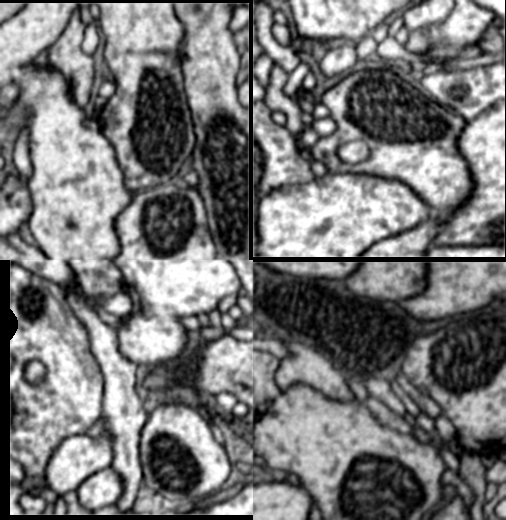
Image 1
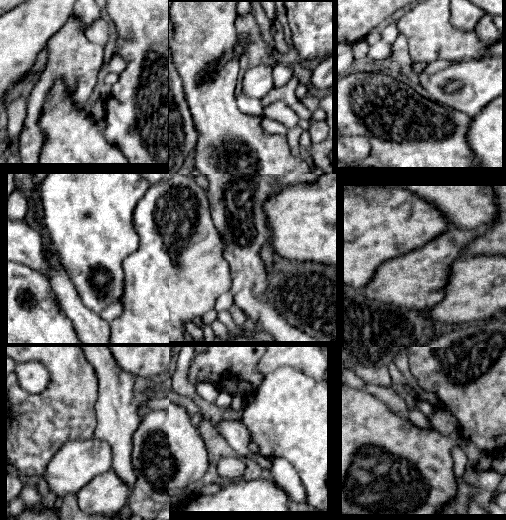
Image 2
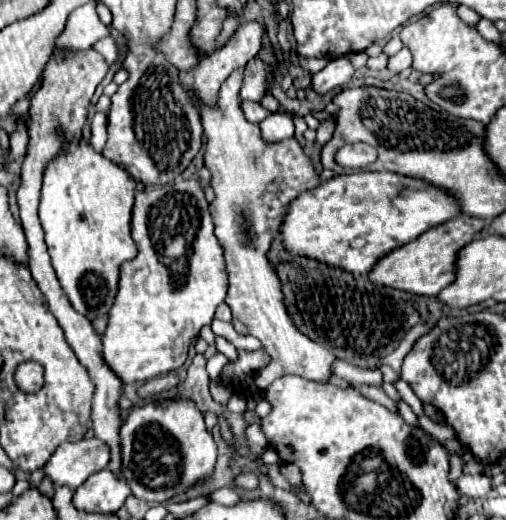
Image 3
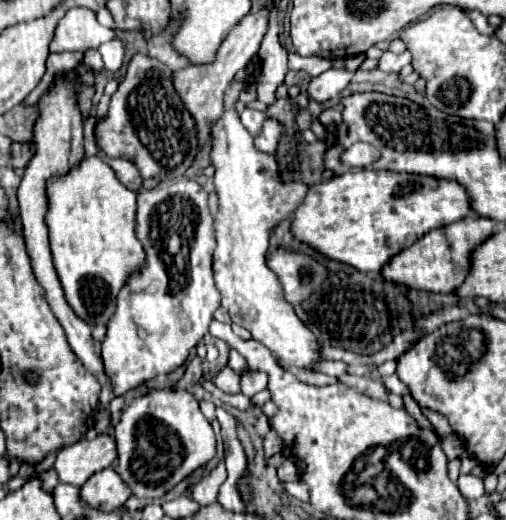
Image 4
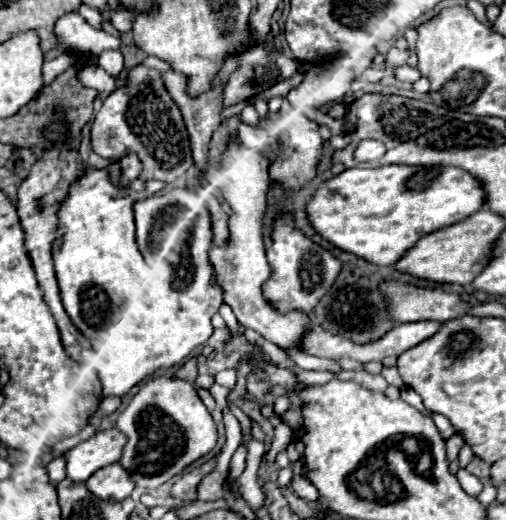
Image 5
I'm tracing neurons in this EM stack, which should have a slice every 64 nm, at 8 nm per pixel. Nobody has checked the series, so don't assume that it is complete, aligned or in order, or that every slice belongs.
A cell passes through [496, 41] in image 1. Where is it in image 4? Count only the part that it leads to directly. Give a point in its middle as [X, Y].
[480, 22]

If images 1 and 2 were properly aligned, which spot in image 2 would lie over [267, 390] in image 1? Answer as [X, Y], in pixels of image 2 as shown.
[256, 379]

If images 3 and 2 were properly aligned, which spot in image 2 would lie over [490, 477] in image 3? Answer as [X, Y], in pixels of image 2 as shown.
[494, 471]

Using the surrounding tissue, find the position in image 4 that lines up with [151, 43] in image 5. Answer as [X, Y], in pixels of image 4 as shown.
[154, 39]

